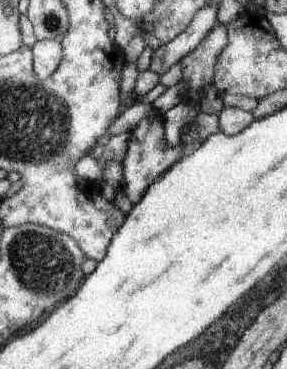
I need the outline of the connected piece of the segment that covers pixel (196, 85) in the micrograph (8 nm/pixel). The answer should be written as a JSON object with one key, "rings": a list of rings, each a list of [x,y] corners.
{"rings":[[[215,24],[215,28],[205,36],[205,39],[191,54],[181,62],[183,78],[187,82],[188,94],[199,92],[213,83],[215,64],[219,54],[228,44],[228,33],[223,25]]]}

